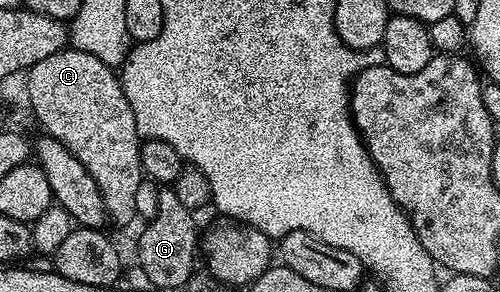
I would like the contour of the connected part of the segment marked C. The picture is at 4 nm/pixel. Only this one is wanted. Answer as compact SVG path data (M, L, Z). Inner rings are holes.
M65 49L54 53L54 57L46 57L46 61L38 61L26 72L28 78L28 103L36 114L43 130L54 136L82 165L88 167L90 177L100 190L104 202L104 213L109 220L116 223L128 223L137 218L134 209L134 197L142 178L140 170L141 138L134 121L134 109L130 109L130 101L126 101L124 90L120 84L120 76L113 68L105 65L104 60L86 53L83 49Z

